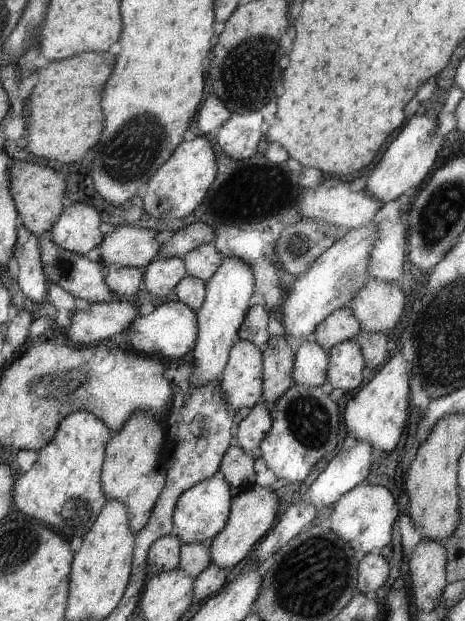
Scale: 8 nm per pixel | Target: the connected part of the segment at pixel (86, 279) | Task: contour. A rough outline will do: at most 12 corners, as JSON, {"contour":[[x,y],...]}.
{"contour":[[40,241],[47,282],[92,303],[117,298],[100,262]]}

